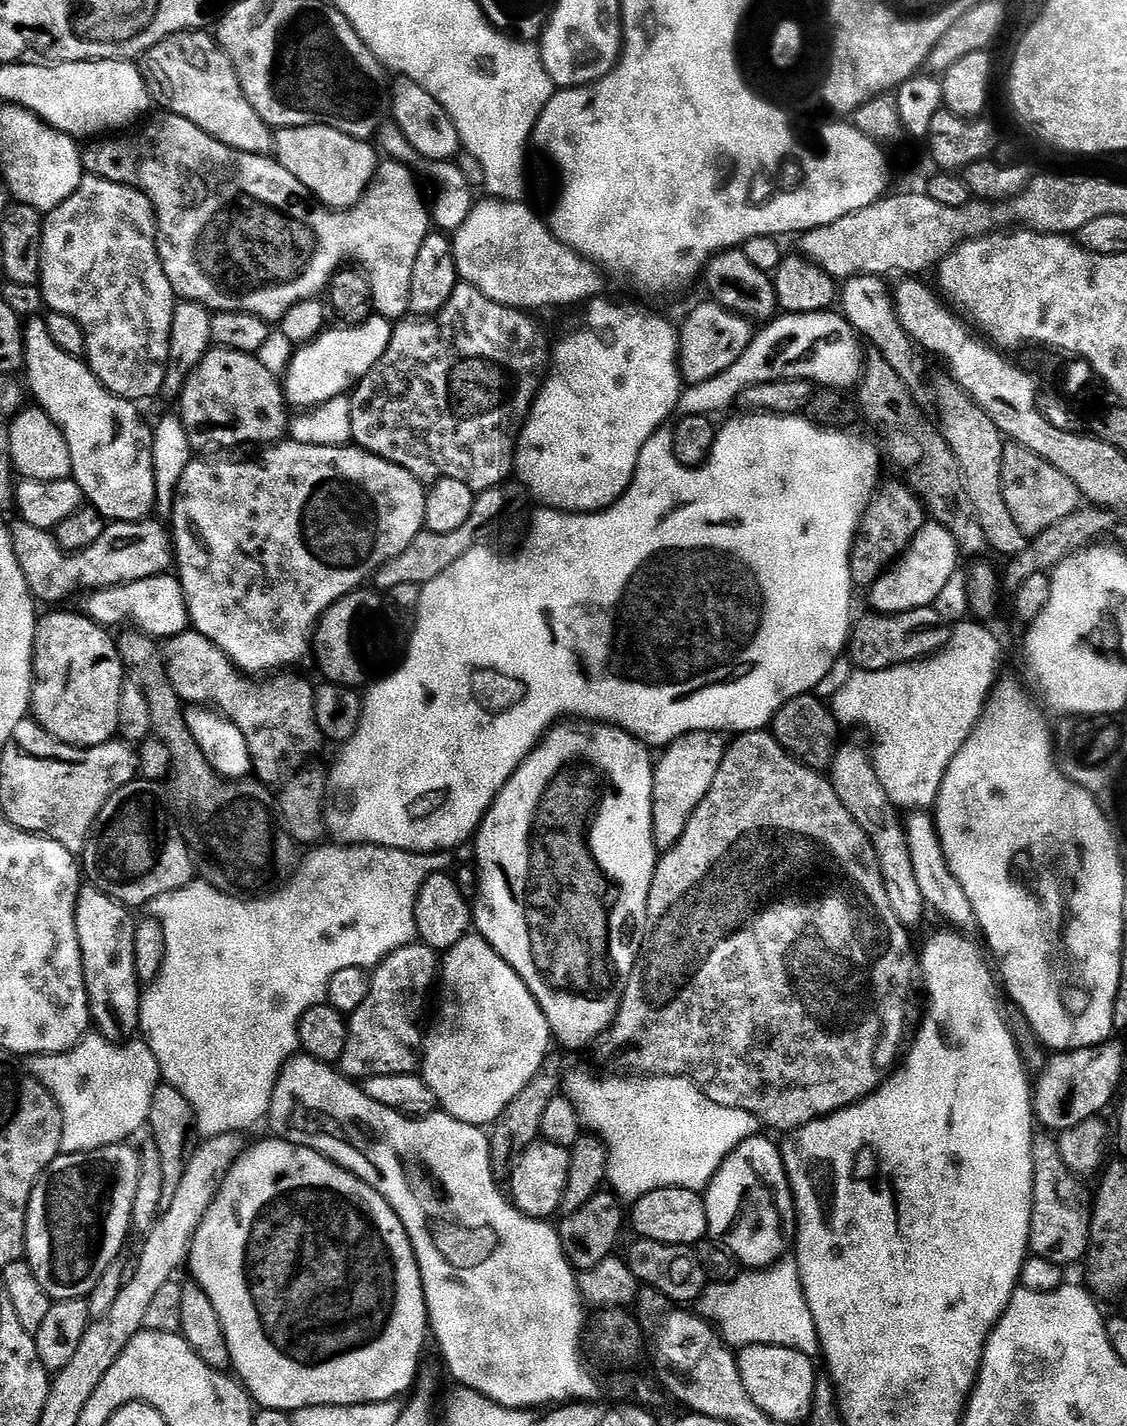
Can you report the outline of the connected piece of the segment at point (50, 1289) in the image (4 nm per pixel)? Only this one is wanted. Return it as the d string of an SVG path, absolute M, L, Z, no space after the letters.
M125 1142L122 1144L111 1144L105 1148L99 1148L93 1152L69 1152L67 1154L61 1154L56 1157L56 1161L48 1168L46 1175L41 1179L40 1183L36 1185L36 1189L32 1192L30 1198L30 1206L28 1207L28 1217L26 1218L26 1259L28 1265L34 1270L34 1275L38 1277L38 1282L42 1282L42 1290L46 1290L46 1294L52 1297L53 1301L58 1300L82 1300L91 1296L94 1286L98 1286L98 1278L102 1278L102 1274L106 1274L106 1270L114 1261L121 1259L122 1253L120 1251L124 1248L124 1243L127 1242L128 1236L132 1232L132 1215L134 1214L134 1198L138 1195L138 1180L140 1178L140 1154L134 1147L131 1148L131 1143Z

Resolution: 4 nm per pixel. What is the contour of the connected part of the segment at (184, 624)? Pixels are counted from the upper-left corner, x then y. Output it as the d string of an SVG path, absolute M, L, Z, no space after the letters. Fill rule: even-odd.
M165 574L142 578L138 582L119 584L116 588L101 588L93 591L85 602L83 611L87 619L101 625L128 624L135 631L153 638L171 638L189 631L190 621L184 591L175 575Z

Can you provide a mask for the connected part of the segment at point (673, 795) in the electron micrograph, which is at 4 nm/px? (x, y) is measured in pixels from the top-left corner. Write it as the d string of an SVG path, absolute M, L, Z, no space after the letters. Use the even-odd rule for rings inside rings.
M691 732L663 749L652 770L652 837L657 849L666 853L686 834L686 822L710 794L718 766L722 766L726 740L718 732Z

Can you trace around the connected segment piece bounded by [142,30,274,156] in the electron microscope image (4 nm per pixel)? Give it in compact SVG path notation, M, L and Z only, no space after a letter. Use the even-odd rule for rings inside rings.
M204 30L179 32L154 46L143 57L142 71L148 82L148 95L157 105L161 104L165 113L186 118L186 122L194 122L198 130L206 130L210 138L218 138L226 146L239 152L249 152L255 156L268 156L274 148L274 132L268 123L256 113L254 106L246 98L242 86L238 82L238 74L230 62L230 58L220 47L215 35Z

